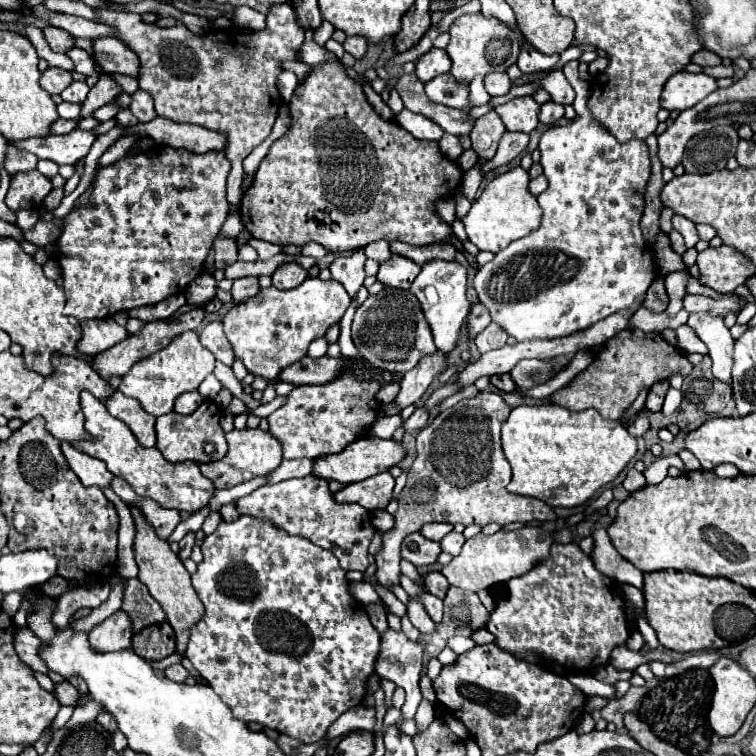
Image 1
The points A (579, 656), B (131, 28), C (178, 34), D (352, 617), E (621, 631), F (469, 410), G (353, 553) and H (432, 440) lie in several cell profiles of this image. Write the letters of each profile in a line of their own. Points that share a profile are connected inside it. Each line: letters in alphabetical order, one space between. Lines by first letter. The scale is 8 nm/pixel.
A E
B C
D
F H
G

